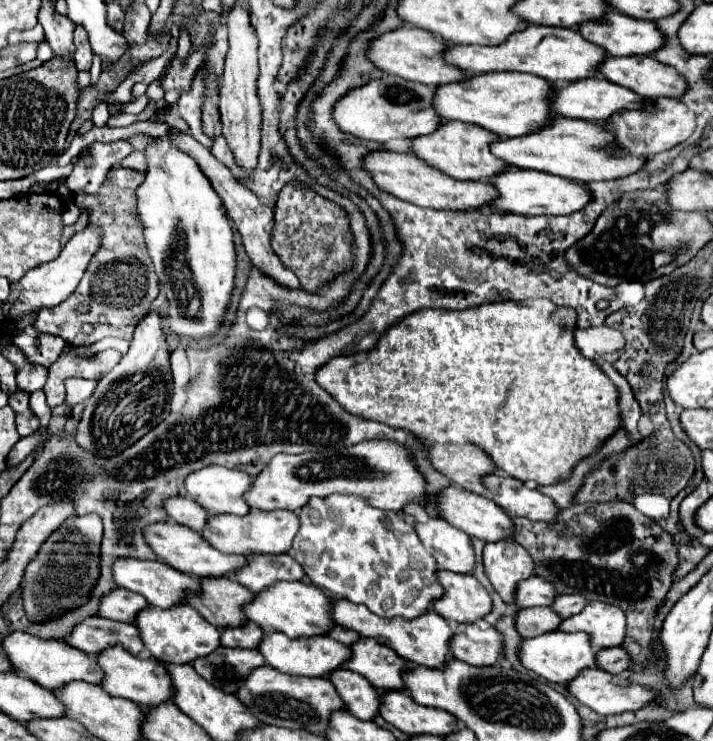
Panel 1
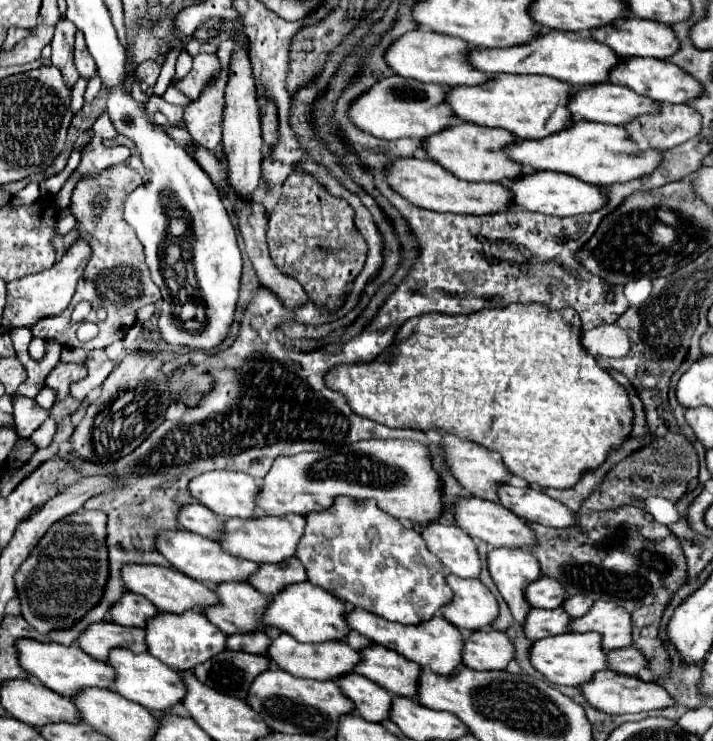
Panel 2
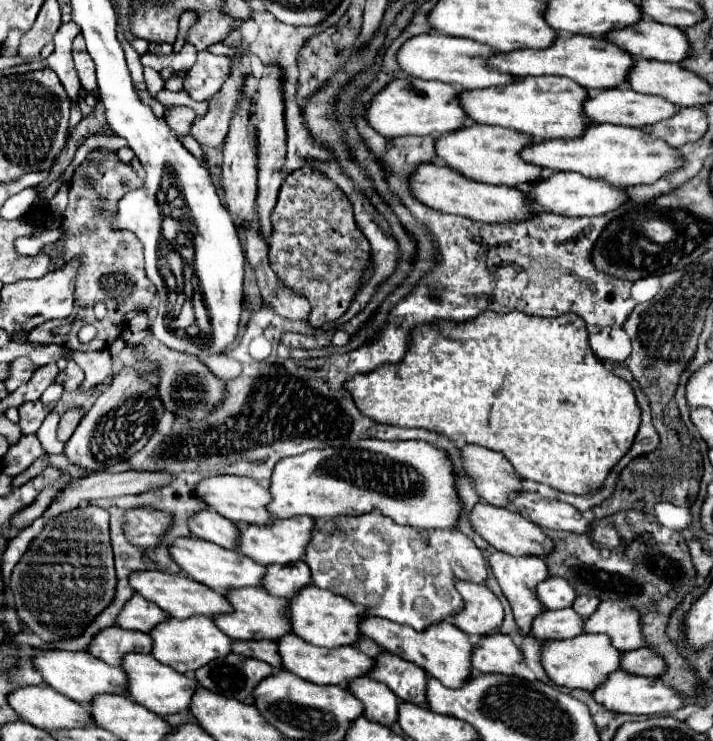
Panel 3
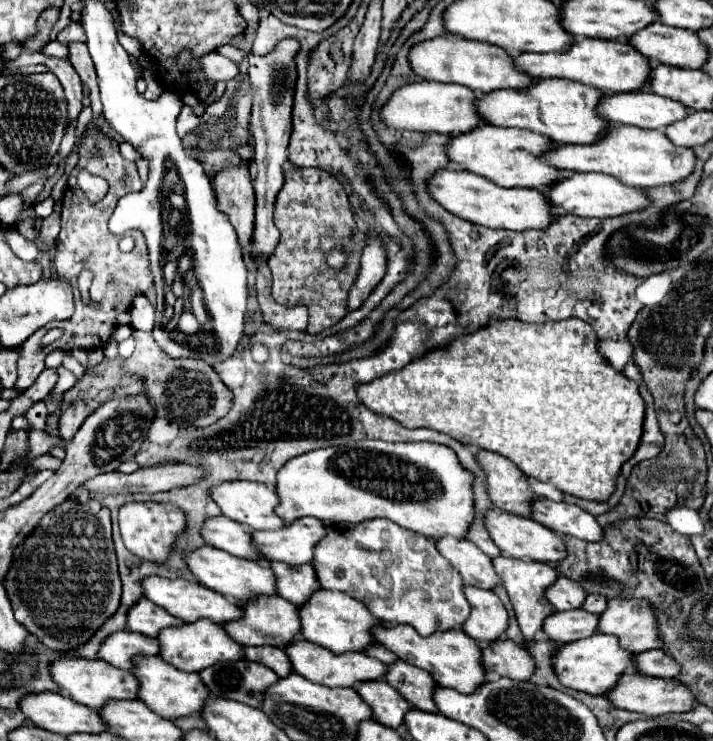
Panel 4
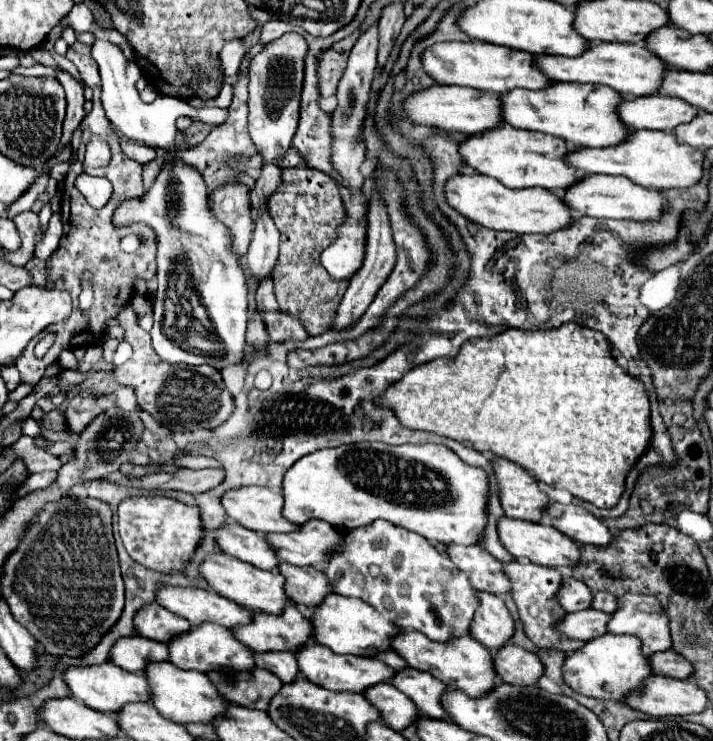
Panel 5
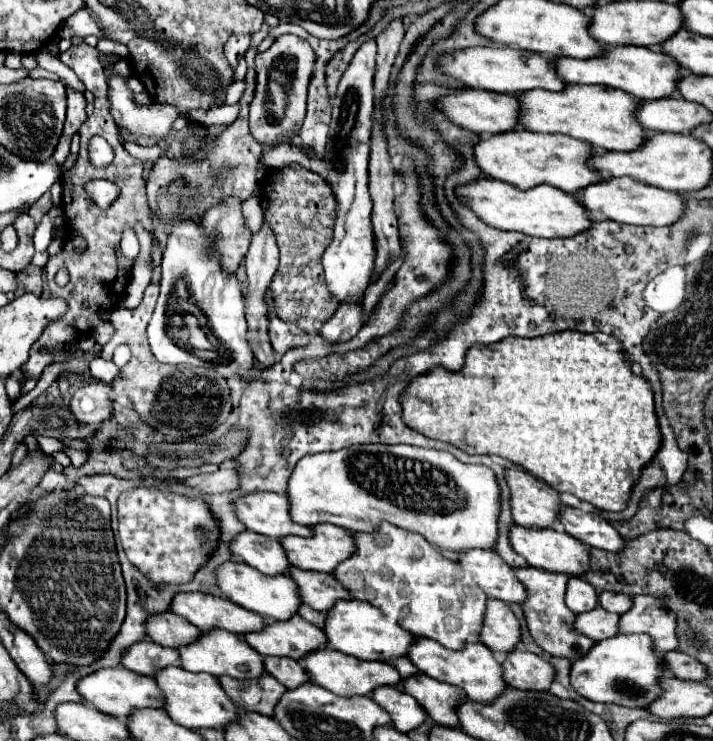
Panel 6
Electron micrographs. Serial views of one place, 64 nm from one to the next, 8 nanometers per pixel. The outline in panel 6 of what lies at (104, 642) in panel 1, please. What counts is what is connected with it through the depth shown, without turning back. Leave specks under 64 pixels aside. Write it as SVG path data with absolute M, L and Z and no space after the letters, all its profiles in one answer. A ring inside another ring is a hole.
M142 640L142 642L136 642L136 644L128 646L128 648L124 648L120 666L124 666L126 670L144 674L144 676L146 674L152 676L156 668L180 666L180 662L178 662L176 650L164 648L164 646L154 644L150 640Z

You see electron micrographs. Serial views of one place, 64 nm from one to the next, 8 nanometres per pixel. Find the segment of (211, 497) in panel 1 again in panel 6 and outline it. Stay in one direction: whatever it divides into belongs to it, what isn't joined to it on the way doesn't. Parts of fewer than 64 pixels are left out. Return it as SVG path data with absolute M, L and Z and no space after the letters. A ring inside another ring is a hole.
M250 492L234 500L232 508L238 520L252 532L270 538L284 538L288 534L312 536L312 530L308 526L292 522L292 518L288 516L288 500L284 494Z

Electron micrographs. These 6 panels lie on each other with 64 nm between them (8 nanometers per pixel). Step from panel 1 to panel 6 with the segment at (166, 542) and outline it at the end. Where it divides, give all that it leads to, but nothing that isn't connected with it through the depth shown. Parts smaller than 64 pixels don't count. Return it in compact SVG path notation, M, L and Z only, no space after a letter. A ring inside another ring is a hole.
M222 562L216 568L216 584L222 590L222 594L232 600L234 604L256 612L264 618L274 618L274 620L288 620L288 616L298 612L298 606L302 604L298 592L296 592L296 584L292 582L290 576L264 576L262 572L256 572L256 568L244 564L244 562Z

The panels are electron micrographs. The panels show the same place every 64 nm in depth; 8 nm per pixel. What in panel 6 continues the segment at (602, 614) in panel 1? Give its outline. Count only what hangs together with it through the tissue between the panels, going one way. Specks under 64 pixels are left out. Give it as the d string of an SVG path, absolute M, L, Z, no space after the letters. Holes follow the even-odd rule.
M632 596L632 608L624 614L620 614L618 632L622 634L648 634L652 636L652 648L660 654L666 654L670 650L676 650L676 616L664 608L664 602L654 596Z

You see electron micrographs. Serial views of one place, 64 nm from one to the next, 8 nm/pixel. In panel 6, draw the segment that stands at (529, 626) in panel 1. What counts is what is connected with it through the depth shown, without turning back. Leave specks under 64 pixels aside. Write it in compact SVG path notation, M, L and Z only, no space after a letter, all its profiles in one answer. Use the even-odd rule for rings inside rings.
M596 606L590 612L576 614L574 630L580 632L580 634L584 634L584 636L588 636L588 638L592 638L594 642L596 640L604 640L604 638L616 634L616 620L618 618L620 618L618 614L604 612L604 608Z

